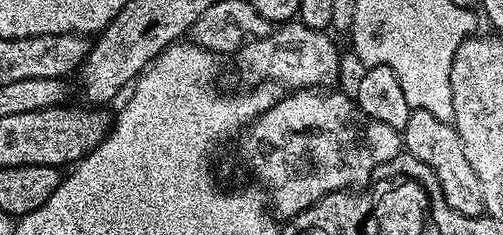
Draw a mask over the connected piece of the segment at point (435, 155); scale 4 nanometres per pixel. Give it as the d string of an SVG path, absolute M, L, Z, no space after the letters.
M413 109L408 118L408 126L401 130L402 142L409 155L420 158L424 166L434 169L440 182L440 190L444 194L444 202L456 210L456 214L465 216L481 216L486 211L484 206L484 190L480 190L480 178L476 178L476 170L468 163L464 154L464 142L460 142L460 134L451 122L440 122L428 110Z

